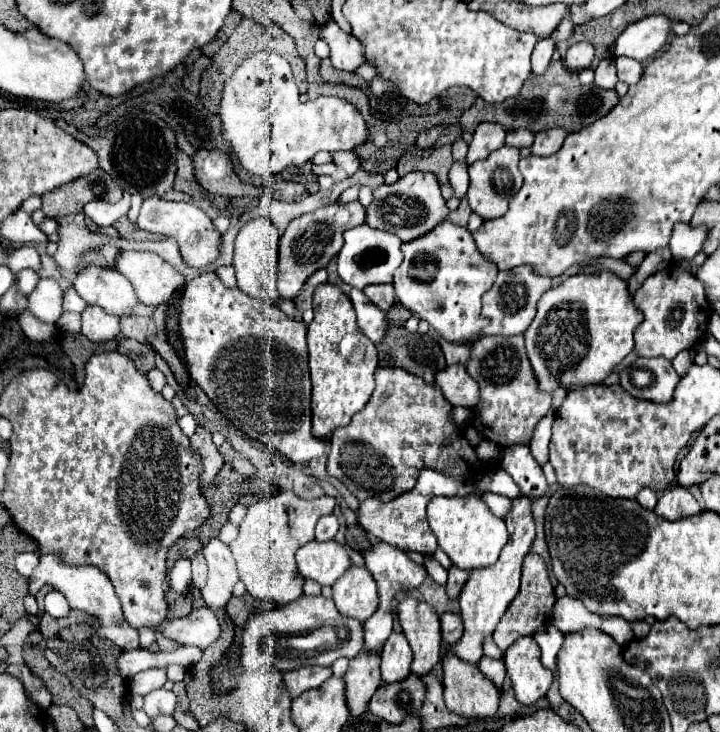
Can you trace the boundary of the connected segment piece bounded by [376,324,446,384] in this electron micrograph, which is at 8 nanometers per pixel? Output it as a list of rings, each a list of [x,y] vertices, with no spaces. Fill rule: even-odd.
[[[388,324],[384,342],[376,348],[380,366],[400,366],[428,384],[434,384],[434,374],[446,366],[444,354],[430,334],[410,334],[402,326]]]

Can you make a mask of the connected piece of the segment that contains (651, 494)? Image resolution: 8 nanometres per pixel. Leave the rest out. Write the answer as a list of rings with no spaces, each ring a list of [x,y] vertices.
[[[640,490],[640,494],[636,496],[636,500],[638,500],[646,510],[654,510],[658,496],[656,496],[654,490]]]

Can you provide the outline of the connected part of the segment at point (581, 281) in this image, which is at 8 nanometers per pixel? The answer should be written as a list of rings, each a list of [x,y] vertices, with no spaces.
[[[610,270],[596,274],[574,274],[568,276],[560,286],[550,288],[536,306],[536,318],[532,320],[532,326],[528,326],[524,332],[528,358],[538,378],[540,392],[554,394],[558,386],[564,386],[568,392],[572,392],[582,386],[602,384],[602,380],[632,352],[634,332],[640,326],[642,318],[644,314],[640,308],[636,308],[634,298],[628,290],[628,282]]]

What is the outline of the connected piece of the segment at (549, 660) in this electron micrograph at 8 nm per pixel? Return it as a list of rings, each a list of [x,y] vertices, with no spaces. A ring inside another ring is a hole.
[[[548,624],[548,626],[542,626],[534,634],[534,638],[536,638],[538,646],[542,648],[542,664],[554,672],[556,670],[556,656],[558,656],[560,648],[562,648],[564,634],[556,626]]]

